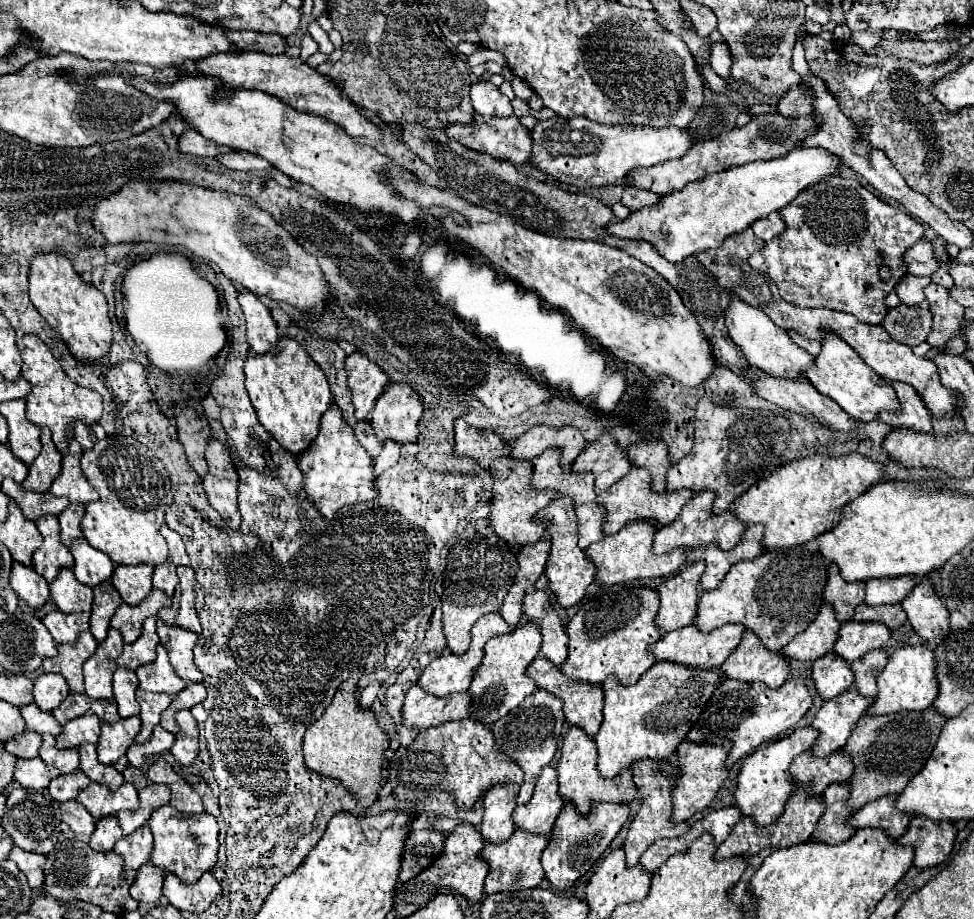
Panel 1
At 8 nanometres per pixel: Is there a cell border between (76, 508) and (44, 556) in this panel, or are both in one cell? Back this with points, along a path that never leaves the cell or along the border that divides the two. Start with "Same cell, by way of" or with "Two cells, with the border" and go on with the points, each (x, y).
Two cells, with the border (57, 516), (59, 522), (59, 535), (61, 538), (61, 543), (69, 548)

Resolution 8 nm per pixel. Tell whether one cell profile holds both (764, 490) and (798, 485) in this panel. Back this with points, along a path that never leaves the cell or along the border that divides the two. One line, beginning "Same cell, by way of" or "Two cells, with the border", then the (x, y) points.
Same cell, by way of (782, 489)

